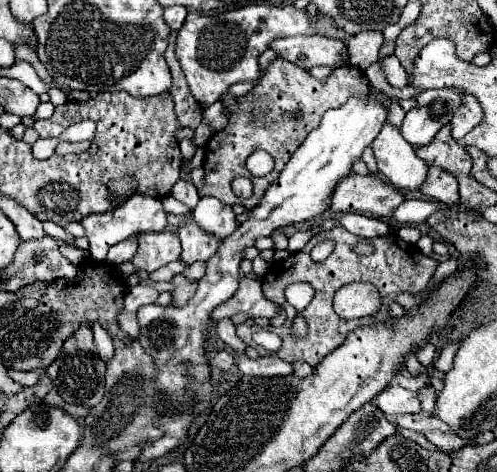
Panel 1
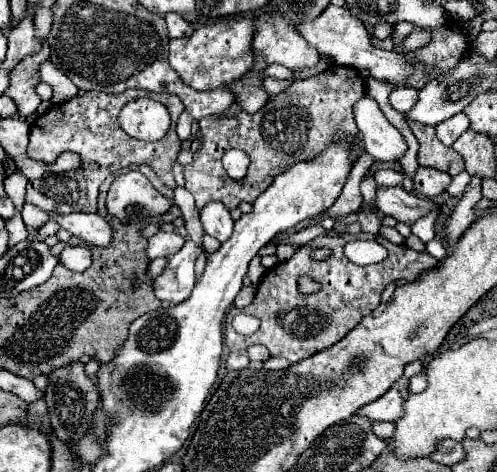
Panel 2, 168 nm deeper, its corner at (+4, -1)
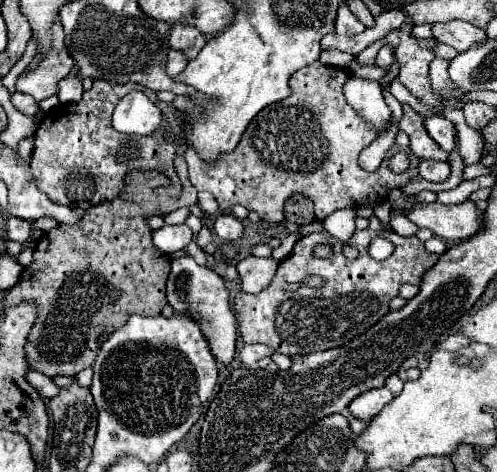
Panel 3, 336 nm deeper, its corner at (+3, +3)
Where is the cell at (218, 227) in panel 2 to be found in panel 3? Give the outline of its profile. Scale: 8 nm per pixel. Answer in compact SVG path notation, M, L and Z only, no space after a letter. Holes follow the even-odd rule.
M221 214L221 216L217 216L213 230L223 240L235 240L243 234L243 224L241 224L241 220L237 220L231 214Z

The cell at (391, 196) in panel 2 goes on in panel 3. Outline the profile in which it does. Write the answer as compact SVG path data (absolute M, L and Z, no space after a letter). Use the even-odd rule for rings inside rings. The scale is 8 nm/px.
M471 200L451 206L439 202L417 204L413 210L407 210L405 216L419 228L433 230L435 236L443 240L465 240L479 232L481 226L481 214Z

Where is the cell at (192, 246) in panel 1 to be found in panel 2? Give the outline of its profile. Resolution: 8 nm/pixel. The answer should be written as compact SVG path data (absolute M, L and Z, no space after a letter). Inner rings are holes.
M188 240L180 252L170 256L166 270L154 282L156 298L168 300L170 304L180 304L184 302L184 298L190 296L196 284L194 262L200 256L200 250L202 250L200 246Z

